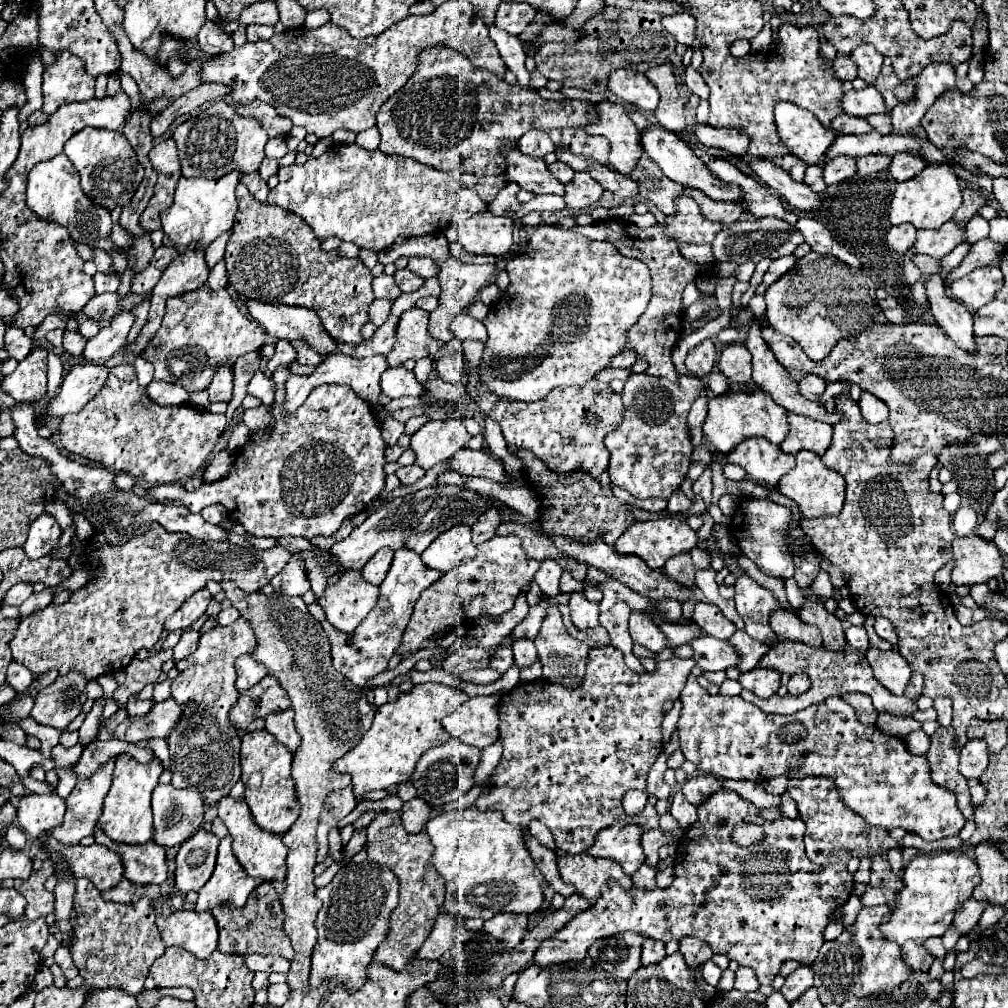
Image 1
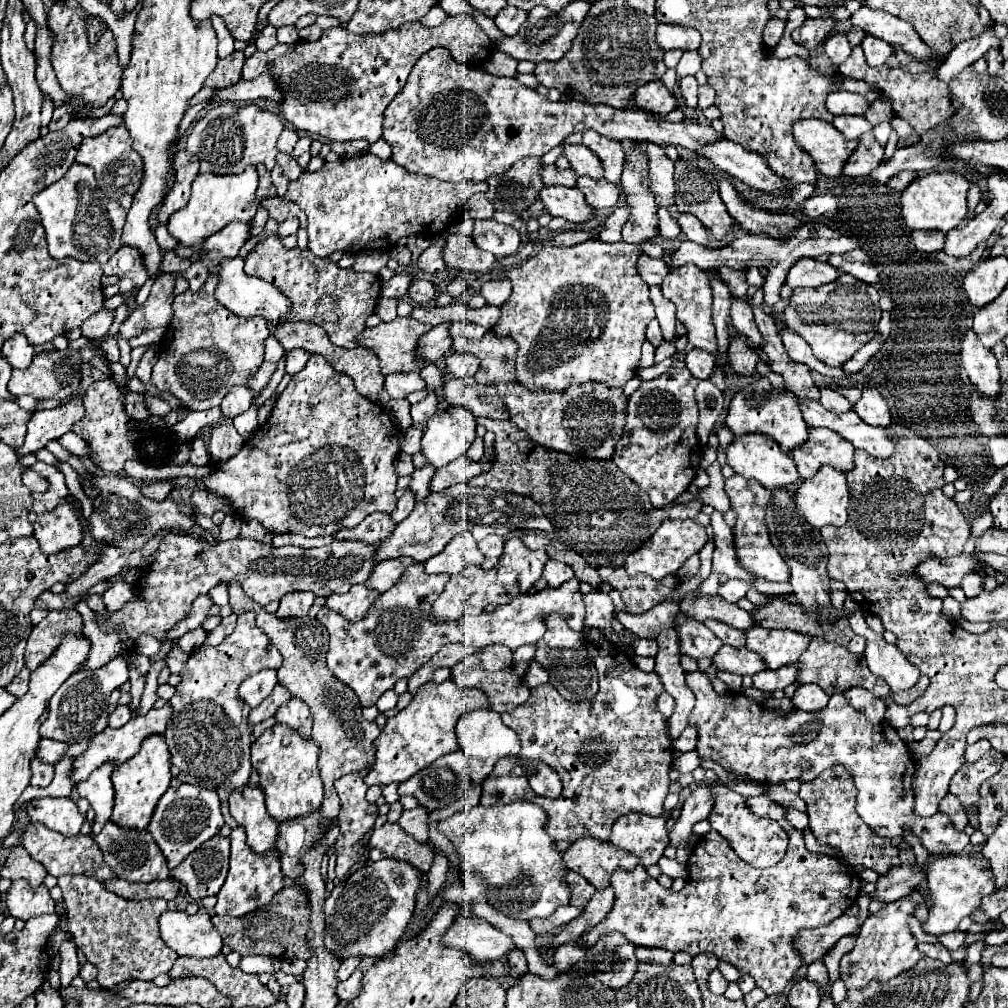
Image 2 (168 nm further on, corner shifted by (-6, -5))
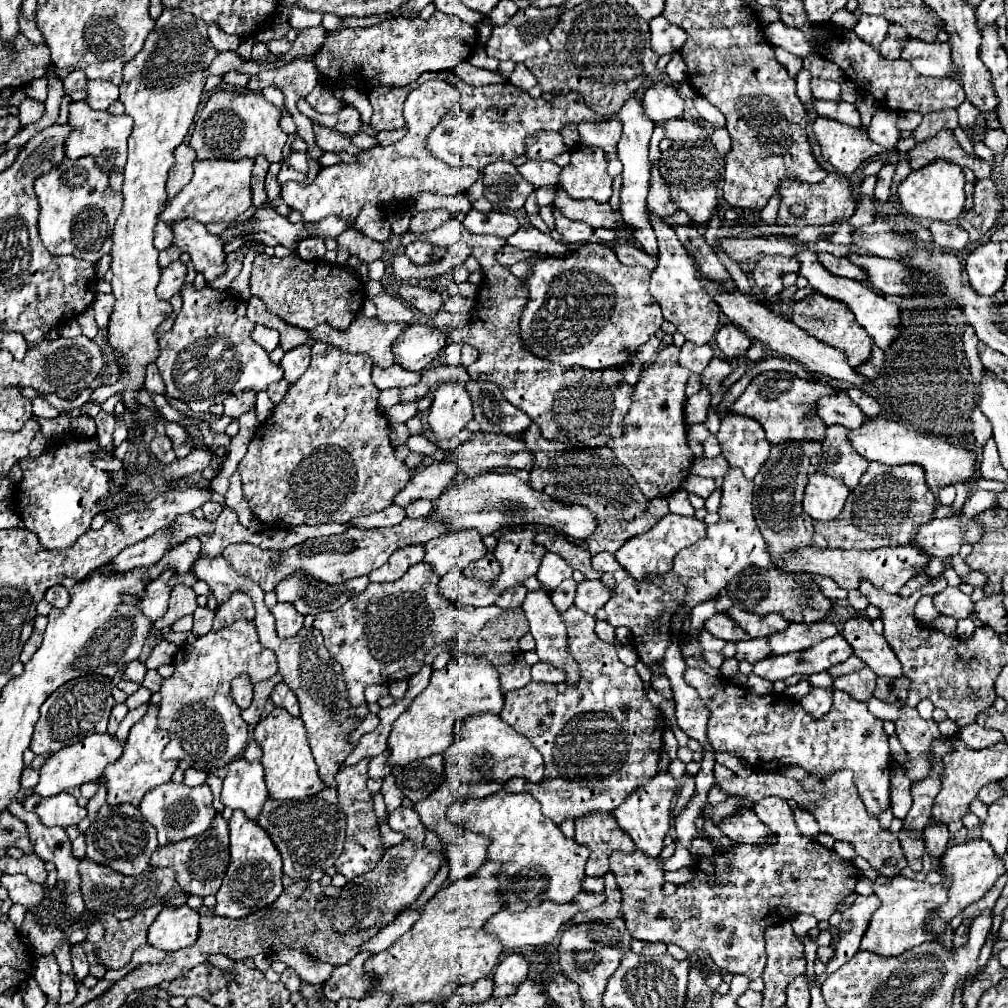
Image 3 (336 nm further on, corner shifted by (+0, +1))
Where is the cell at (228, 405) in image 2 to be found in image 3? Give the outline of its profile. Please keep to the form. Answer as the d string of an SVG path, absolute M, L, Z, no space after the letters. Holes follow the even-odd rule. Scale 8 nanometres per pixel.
M240 391L234 395L228 395L224 399L224 415L228 417L240 417L256 403L256 393L252 391Z

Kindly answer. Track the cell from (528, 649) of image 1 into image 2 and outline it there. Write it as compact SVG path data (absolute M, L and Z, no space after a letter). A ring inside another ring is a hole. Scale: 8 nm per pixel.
M532 661L532 665L530 665L524 681L526 681L528 687L538 687L538 685L542 685L542 683L548 683L548 675L546 675L546 671L542 669L542 665L538 665L536 661Z

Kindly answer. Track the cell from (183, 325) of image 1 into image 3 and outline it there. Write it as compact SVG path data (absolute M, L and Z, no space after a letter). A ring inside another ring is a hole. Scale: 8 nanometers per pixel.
M184 285L180 295L182 309L172 329L158 341L160 355L156 365L168 397L184 401L190 411L198 415L206 413L214 403L222 403L224 397L232 393L244 389L266 391L270 383L282 379L282 369L272 365L268 353L250 337L254 323L246 317L244 299L208 285L204 289Z

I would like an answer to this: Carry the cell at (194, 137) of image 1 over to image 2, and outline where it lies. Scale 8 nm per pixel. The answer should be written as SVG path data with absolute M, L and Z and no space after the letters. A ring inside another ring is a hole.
M220 103L212 107L192 129L186 139L186 149L200 159L200 173L214 175L236 175L242 173L248 165L264 163L270 171L276 165L276 141L284 129L284 121L270 111L260 109L258 105L232 105Z

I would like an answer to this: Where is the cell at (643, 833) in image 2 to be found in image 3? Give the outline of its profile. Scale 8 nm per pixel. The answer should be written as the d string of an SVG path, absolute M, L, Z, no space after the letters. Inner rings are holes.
M658 771L658 777L654 777L644 789L636 789L624 805L620 805L612 815L618 823L618 827L636 843L636 849L646 853L648 857L658 857L662 851L662 839L670 829L670 809L672 799L676 795L676 781L670 777L668 771Z

